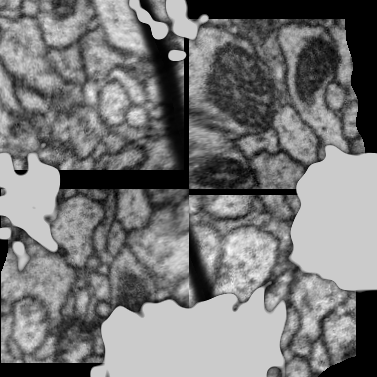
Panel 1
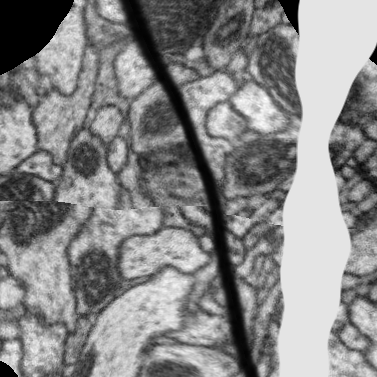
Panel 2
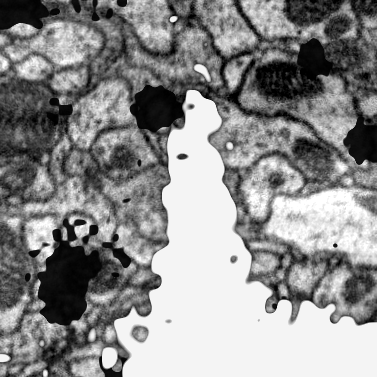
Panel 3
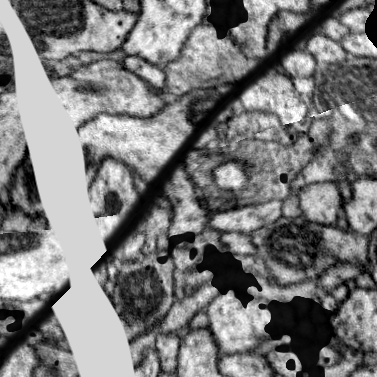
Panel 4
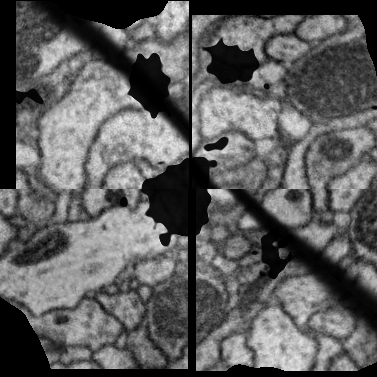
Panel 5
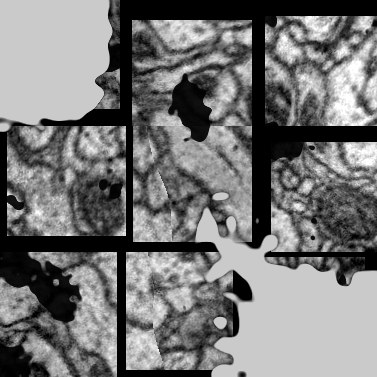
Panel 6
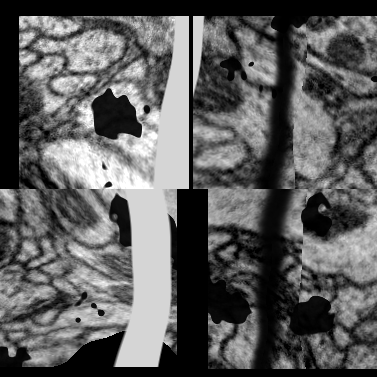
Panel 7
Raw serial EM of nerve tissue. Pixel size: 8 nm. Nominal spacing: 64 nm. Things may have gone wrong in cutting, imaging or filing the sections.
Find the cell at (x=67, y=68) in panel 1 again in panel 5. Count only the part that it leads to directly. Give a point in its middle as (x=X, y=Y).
(x=145, y=352)

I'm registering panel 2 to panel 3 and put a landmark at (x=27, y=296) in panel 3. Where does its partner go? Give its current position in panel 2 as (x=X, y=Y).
(x=359, y=132)

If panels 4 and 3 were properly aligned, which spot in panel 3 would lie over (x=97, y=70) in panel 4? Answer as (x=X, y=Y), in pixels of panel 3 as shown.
(x=279, y=59)

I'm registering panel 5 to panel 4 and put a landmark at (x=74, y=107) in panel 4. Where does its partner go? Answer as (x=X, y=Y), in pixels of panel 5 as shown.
(x=74, y=133)

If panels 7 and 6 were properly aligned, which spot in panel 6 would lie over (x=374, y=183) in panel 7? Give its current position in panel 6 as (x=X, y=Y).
(x=185, y=354)

